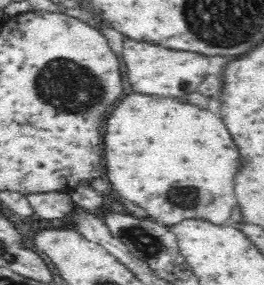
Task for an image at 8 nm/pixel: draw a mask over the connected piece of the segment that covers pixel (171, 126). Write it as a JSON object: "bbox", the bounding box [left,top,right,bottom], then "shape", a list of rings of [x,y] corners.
{"bbox":[104,96,240,227],"shape":[[[126,96],[126,100],[122,100],[118,108],[114,108],[110,120],[106,120],[104,160],[108,180],[114,184],[118,194],[124,200],[144,208],[150,221],[166,227],[191,219],[214,226],[225,226],[229,224],[234,206],[238,204],[234,194],[234,174],[240,168],[238,148],[222,118],[206,108],[182,104],[174,98],[162,96]]]}

